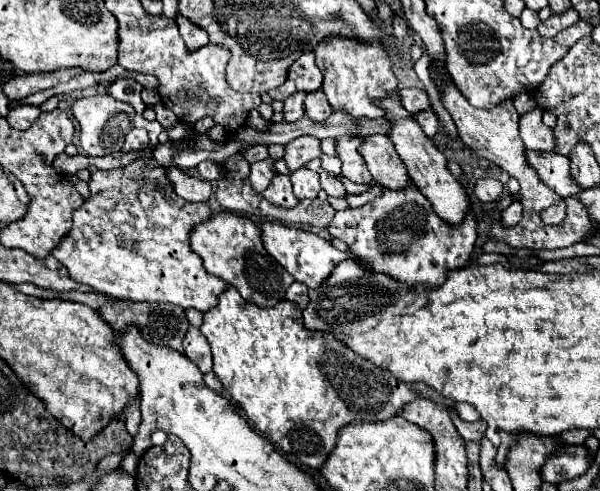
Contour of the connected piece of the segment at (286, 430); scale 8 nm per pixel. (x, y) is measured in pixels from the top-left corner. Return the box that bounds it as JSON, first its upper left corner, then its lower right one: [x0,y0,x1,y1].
[201,285,487,469]

